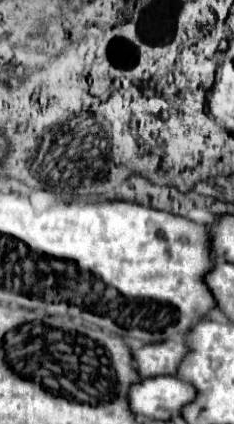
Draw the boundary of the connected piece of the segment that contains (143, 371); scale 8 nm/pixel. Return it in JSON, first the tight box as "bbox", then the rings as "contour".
{"bbox":[133,339,187,379],"contour":[[[169,339],[163,343],[147,345],[139,351],[133,351],[135,365],[139,369],[139,375],[143,379],[155,377],[155,375],[175,375],[179,367],[179,359],[183,357],[183,351],[187,343],[181,339]]]}

